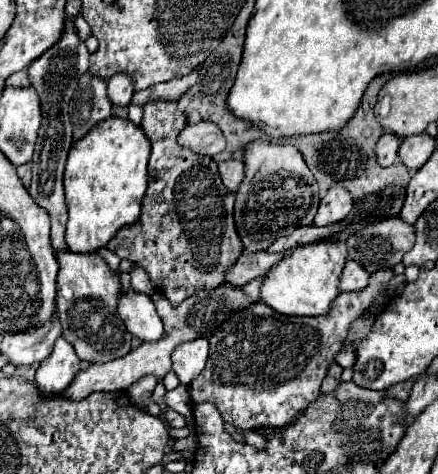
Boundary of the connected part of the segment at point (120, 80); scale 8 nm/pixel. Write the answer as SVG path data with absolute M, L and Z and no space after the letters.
M113 75L107 81L107 95L109 95L111 103L117 107L129 105L131 95L133 95L133 85L131 85L129 77L127 75Z

